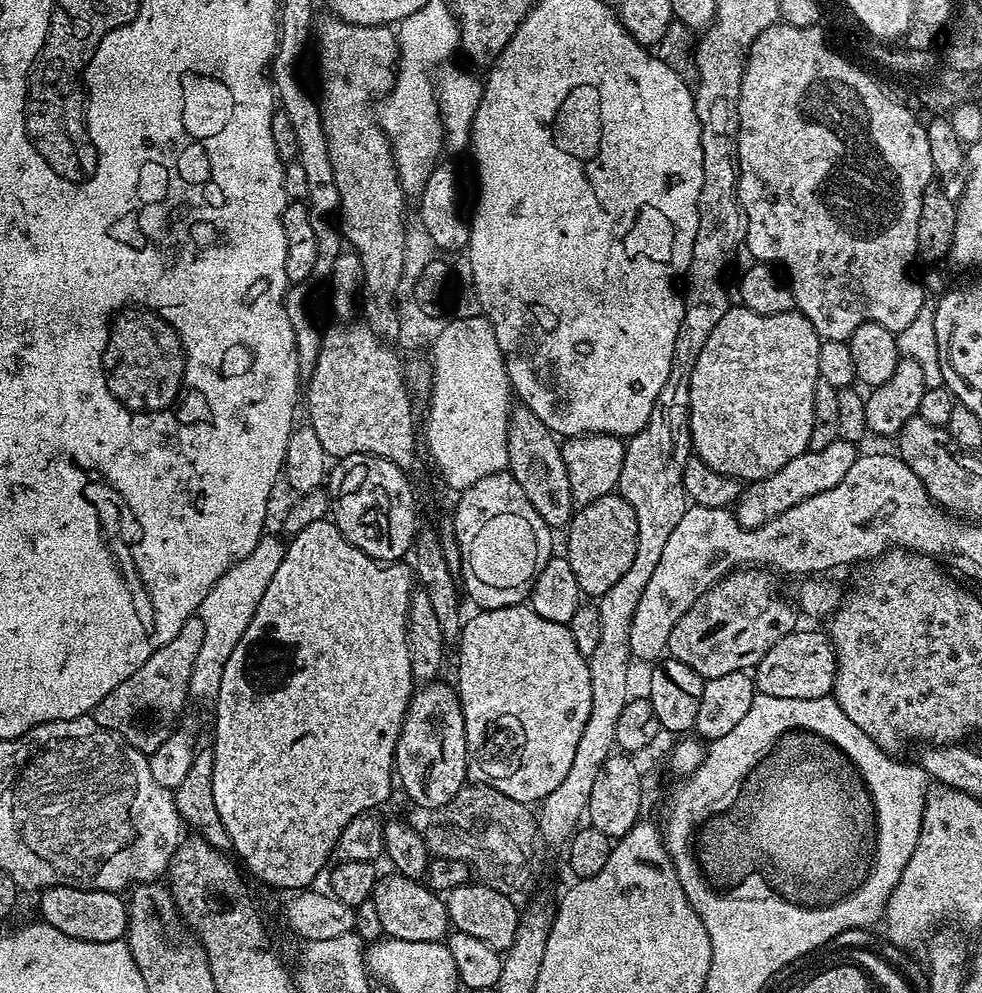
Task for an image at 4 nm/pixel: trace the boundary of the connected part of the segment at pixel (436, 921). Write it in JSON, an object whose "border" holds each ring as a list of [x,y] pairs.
{"border":[[[399,874],[381,875],[372,891],[370,908],[376,911],[376,920],[385,937],[402,942],[443,941],[450,932],[448,906],[439,892],[431,892],[427,884],[408,880]]]}

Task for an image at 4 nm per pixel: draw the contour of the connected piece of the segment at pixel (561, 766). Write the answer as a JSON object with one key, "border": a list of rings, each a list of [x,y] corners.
{"border":[[[527,603],[506,606],[505,608],[489,608],[480,610],[463,621],[460,629],[460,665],[456,668],[454,687],[460,697],[460,709],[464,715],[466,730],[466,746],[468,747],[468,780],[493,787],[508,798],[517,802],[535,805],[545,800],[566,778],[570,766],[574,762],[574,750],[578,750],[578,738],[582,738],[582,730],[586,727],[586,718],[590,718],[590,670],[588,656],[580,653],[576,640],[572,637],[572,628],[567,624],[550,622],[542,618]]]}

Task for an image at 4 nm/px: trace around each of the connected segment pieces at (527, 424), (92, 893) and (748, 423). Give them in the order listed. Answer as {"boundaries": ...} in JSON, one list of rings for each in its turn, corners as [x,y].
{"boundaries":[[[[523,404],[513,407],[508,419],[507,428],[507,458],[508,471],[515,481],[525,491],[526,498],[538,514],[542,515],[542,520],[553,530],[563,529],[571,523],[576,510],[573,496],[570,494],[569,474],[566,472],[566,464],[562,461],[561,445],[557,437],[549,430],[544,422],[536,414]]],[[[54,886],[43,889],[40,896],[40,916],[43,923],[62,930],[82,942],[114,942],[125,939],[128,930],[128,905],[119,892],[106,890],[82,890],[74,886]]],[[[743,306],[729,307],[726,314],[722,314],[718,326],[706,338],[706,346],[702,346],[702,354],[698,354],[698,362],[694,362],[694,370],[690,374],[690,434],[692,435],[692,451],[695,456],[710,470],[718,470],[718,474],[732,476],[741,482],[761,480],[786,466],[790,458],[798,458],[798,454],[809,451],[810,430],[814,430],[814,386],[820,381],[818,370],[818,350],[820,349],[820,335],[814,326],[799,312],[783,312],[782,314],[754,314],[754,310]]]]}

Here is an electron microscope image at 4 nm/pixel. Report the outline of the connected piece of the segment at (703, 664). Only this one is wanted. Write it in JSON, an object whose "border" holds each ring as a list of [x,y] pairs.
{"border":[[[749,566],[729,572],[720,579],[690,606],[690,610],[686,610],[686,614],[682,614],[682,618],[678,618],[674,630],[670,630],[667,651],[671,659],[686,662],[690,670],[705,680],[755,669],[778,638],[786,638],[786,634],[798,628],[797,609],[779,600],[780,588],[775,578],[771,571]]]}

